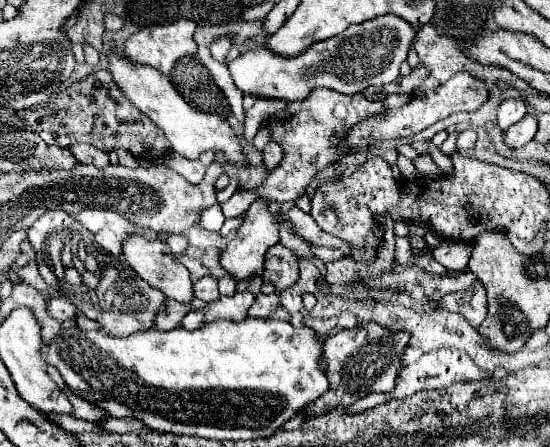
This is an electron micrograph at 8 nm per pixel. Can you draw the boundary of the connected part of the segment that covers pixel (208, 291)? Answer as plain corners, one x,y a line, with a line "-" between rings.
207,275
207,277
201,277
193,283
193,293
195,297
203,299
205,303
211,303
215,299
219,299
219,289
217,289
217,279

